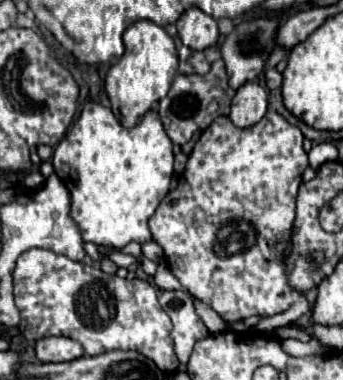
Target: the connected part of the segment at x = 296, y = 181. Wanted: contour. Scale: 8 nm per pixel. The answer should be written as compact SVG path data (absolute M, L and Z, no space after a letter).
M268 110L266 116L250 128L236 128L226 116L220 116L196 142L178 188L166 194L150 218L154 242L164 248L172 274L194 298L208 304L224 320L234 322L250 316L274 316L294 304L282 260L296 218L298 186L302 184L302 172L308 168L302 140L300 128L292 126L274 110Z

